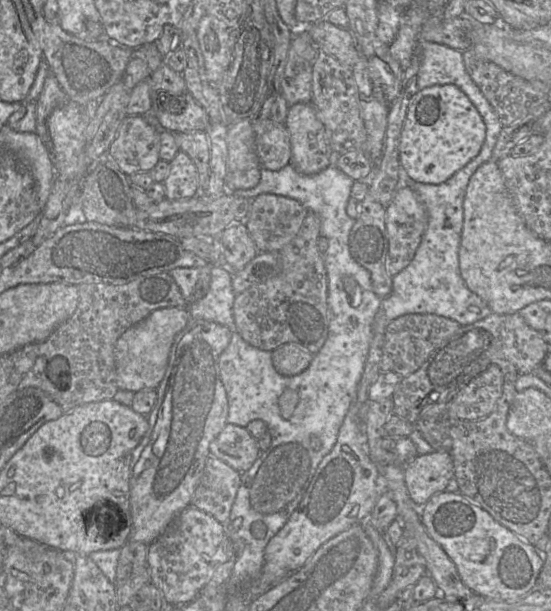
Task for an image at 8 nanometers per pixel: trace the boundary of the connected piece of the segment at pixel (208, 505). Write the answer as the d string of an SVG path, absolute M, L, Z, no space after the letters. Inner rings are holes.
M209 456L190 504L223 524L229 518L240 483L241 473Z

